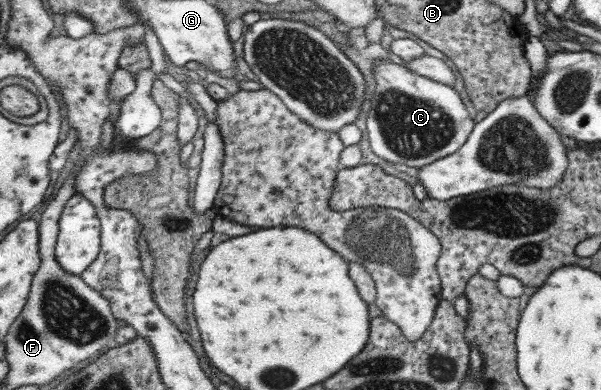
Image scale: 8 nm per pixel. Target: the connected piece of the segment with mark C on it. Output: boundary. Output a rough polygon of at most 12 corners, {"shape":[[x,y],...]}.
{"shape":[[376,62],[374,154],[422,168],[475,124],[453,88]]}

